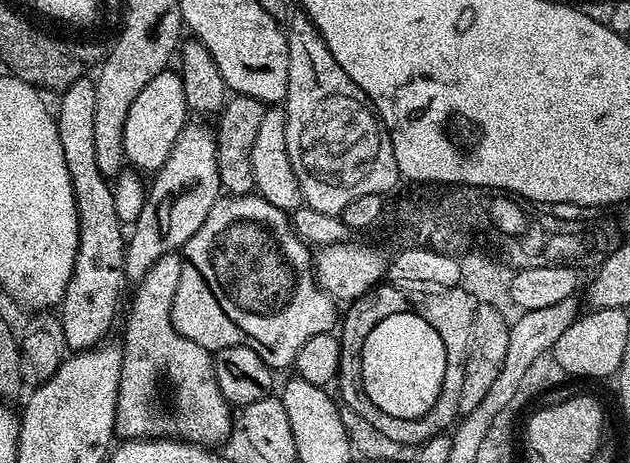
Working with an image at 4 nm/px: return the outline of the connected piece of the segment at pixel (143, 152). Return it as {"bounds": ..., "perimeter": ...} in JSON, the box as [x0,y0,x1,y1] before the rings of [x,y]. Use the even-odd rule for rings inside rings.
{"bounds":[124,70,188,174],"perimeter":[[[167,70],[156,74],[132,102],[124,122],[124,156],[139,173],[157,174],[174,148],[176,138],[188,123],[188,109],[184,98],[182,77],[177,71]],[[187,116],[187,117],[186,117]]]}

